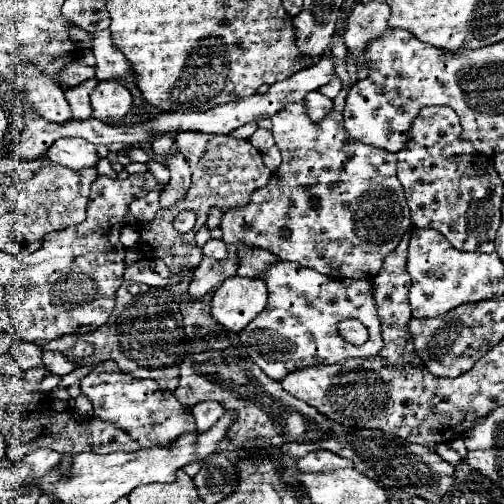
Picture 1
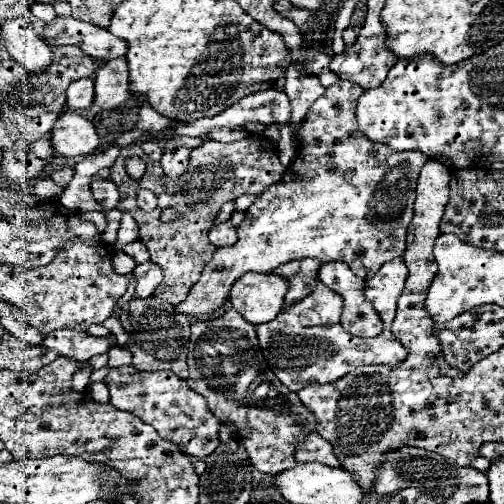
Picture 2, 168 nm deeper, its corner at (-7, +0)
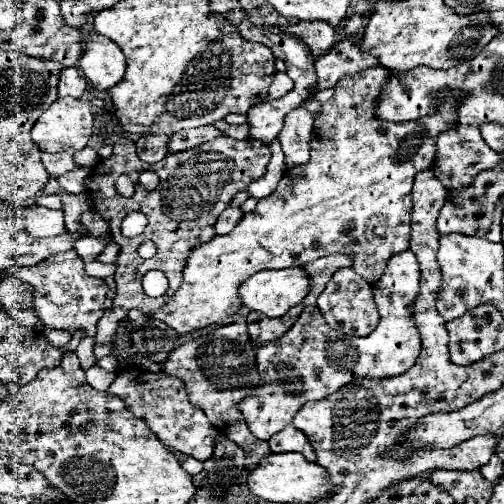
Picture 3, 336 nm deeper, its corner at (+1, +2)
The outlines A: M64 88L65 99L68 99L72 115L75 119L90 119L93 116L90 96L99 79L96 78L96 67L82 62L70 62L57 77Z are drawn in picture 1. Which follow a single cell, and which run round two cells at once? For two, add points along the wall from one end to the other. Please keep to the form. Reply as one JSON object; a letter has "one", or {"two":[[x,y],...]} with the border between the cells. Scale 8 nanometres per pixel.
{"A":{"two":[[95,78],[89,78],[65,89]]}}

